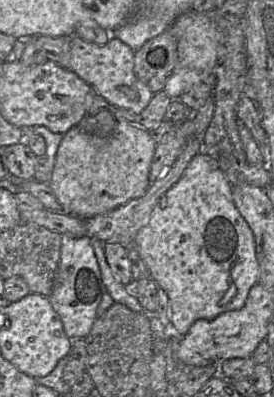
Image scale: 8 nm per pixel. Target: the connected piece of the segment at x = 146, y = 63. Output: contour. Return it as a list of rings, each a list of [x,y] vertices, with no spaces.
[[[169,27],[135,52],[134,72],[155,94],[163,90],[177,59],[177,41]]]

